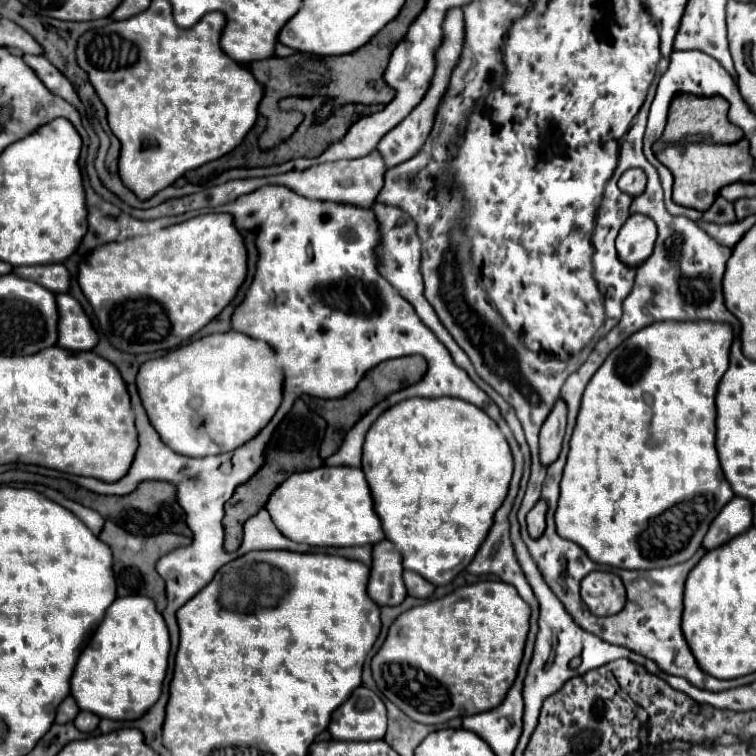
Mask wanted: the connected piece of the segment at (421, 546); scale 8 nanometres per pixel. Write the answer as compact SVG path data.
M417 397L393 405L371 425L363 445L361 469L371 487L385 537L403 553L403 567L423 575L433 585L447 585L471 563L485 541L495 511L509 491L513 455L501 429L483 409L453 397Z

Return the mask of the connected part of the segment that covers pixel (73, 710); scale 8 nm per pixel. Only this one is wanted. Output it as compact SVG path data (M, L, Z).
M67 697L67 699L59 705L59 709L57 709L57 723L59 723L59 725L71 723L71 721L77 717L77 713L79 713L79 707L77 707L75 699L73 699L73 697Z

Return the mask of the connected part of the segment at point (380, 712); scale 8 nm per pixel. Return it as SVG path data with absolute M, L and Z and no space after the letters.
M359 687L353 695L335 709L329 733L339 741L371 741L383 739L387 729L387 709L381 697L367 689Z

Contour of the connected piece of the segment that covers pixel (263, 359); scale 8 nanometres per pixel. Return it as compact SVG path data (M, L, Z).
M229 331L207 335L169 351L165 357L145 361L137 375L137 389L163 443L175 453L187 457L205 457L233 451L251 441L251 437L255 437L255 433L259 433L259 429L263 429L277 413L283 401L283 381L285 375L271 345L237 331Z

